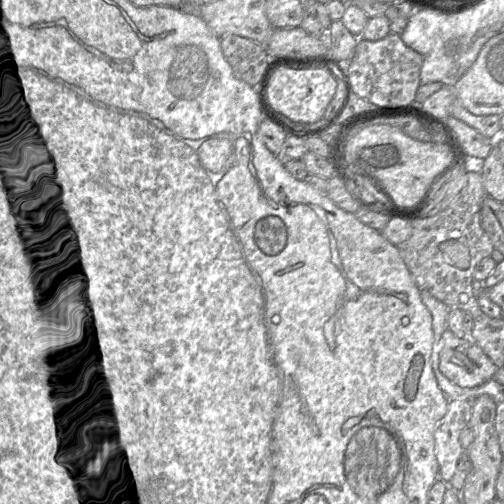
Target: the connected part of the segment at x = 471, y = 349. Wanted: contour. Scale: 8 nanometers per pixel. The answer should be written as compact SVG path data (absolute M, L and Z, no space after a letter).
M449 329L443 334L439 369L453 384L473 388L492 379L497 366L470 338L458 338Z

